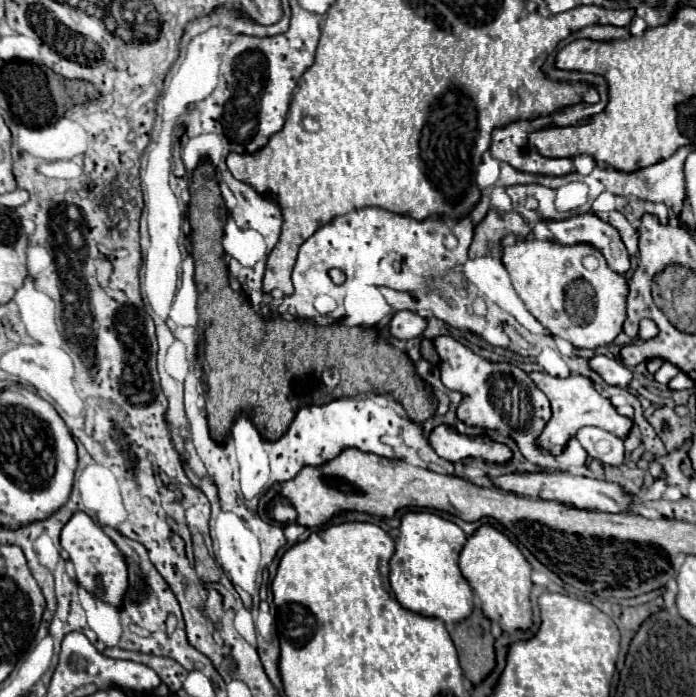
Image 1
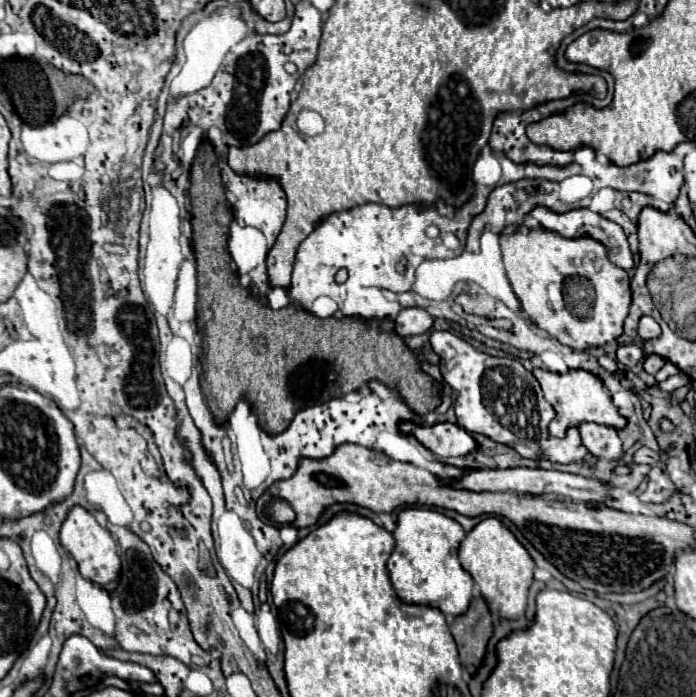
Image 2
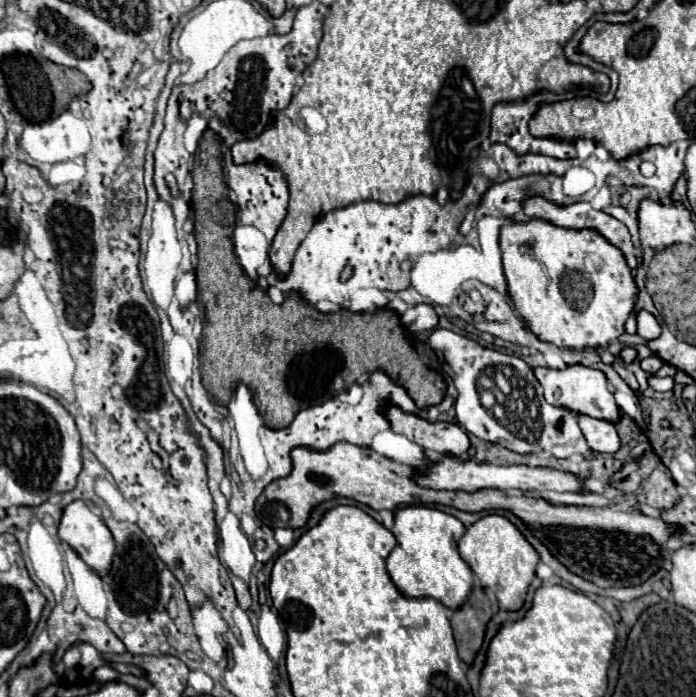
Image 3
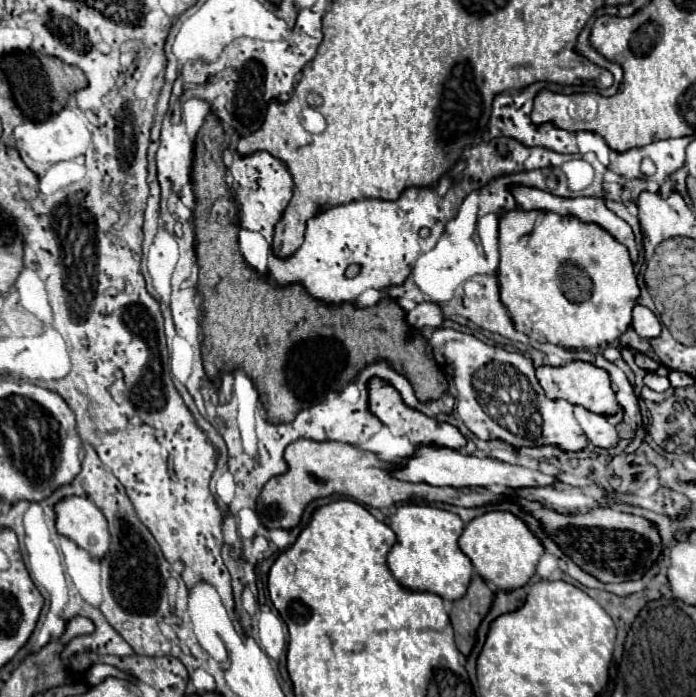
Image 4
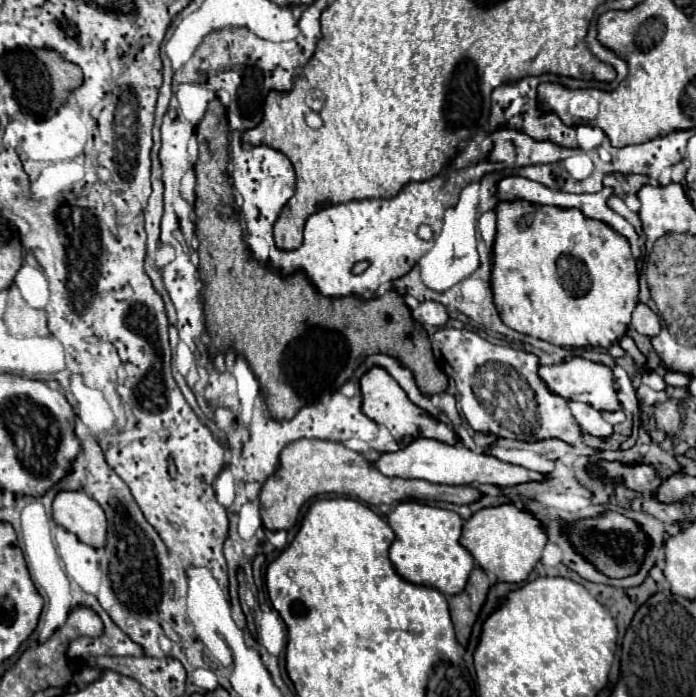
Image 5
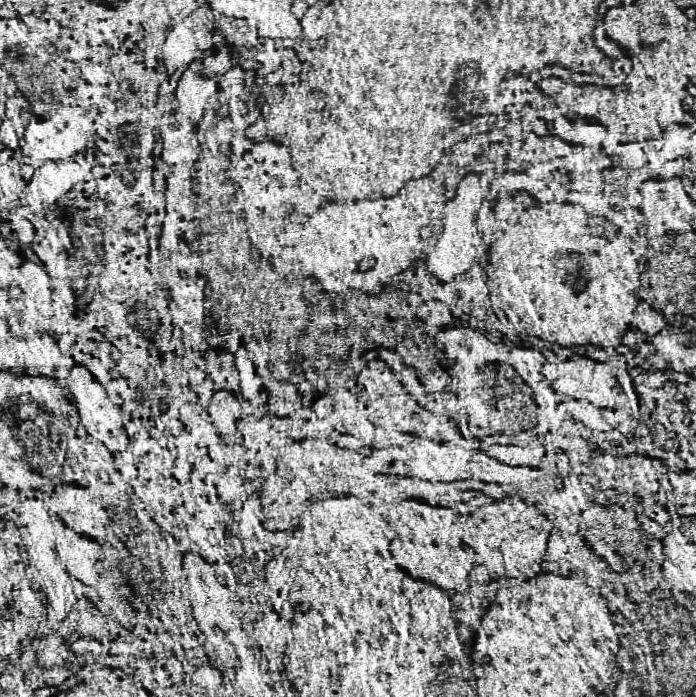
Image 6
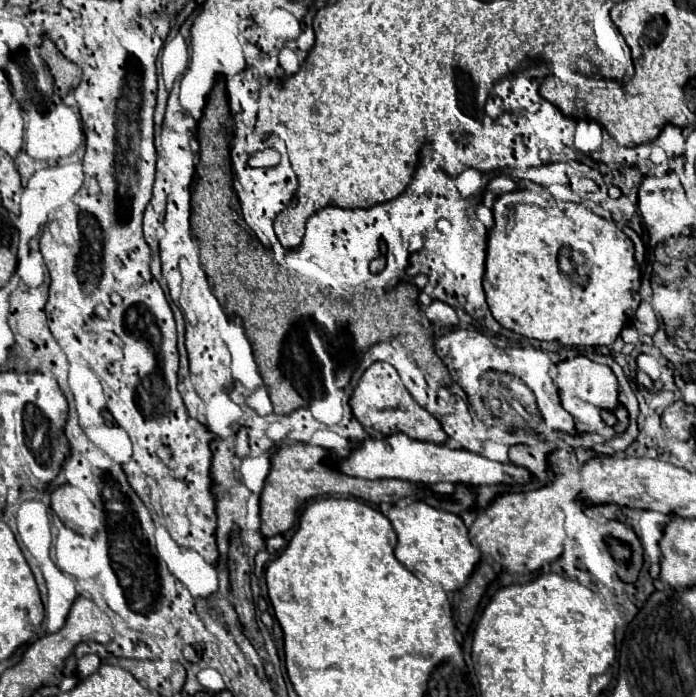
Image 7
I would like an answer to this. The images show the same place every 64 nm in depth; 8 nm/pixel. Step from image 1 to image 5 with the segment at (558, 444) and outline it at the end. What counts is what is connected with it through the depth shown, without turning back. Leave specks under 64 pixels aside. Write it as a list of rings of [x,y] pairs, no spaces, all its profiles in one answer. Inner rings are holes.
[[[572,358],[568,362],[562,364],[554,364],[554,366],[540,366],[538,376],[542,378],[542,382],[548,386],[548,390],[556,396],[562,396],[566,400],[576,400],[576,402],[584,402],[588,406],[592,406],[594,410],[620,410],[620,402],[616,398],[616,390],[614,390],[614,378],[612,378],[612,370],[590,362],[586,358]]]

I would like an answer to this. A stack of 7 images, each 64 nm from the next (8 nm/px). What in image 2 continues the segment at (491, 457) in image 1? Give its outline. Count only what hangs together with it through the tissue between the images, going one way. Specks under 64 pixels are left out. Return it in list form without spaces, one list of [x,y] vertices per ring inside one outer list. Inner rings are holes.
[[[402,422],[400,430],[414,434],[428,450],[442,458],[466,456],[478,450],[478,442],[460,430],[456,424],[434,424],[434,426],[416,426],[412,422]]]

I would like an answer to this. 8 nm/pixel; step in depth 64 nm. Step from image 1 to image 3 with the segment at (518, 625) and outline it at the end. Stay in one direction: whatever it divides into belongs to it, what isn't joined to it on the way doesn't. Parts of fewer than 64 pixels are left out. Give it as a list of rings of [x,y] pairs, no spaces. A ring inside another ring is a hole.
[[[488,514],[480,518],[466,530],[462,540],[458,542],[458,550],[462,560],[480,580],[480,586],[496,596],[500,610],[512,612],[522,608],[526,590],[534,578],[534,570],[540,558],[512,522],[508,522],[504,516],[498,514]]]

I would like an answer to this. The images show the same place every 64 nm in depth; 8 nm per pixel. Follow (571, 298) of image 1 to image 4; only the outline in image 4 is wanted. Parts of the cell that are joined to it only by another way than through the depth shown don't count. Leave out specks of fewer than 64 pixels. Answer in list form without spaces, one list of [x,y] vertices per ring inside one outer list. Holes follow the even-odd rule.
[[[514,210],[514,212],[504,212],[500,216],[500,268],[498,268],[498,282],[500,282],[500,298],[506,304],[514,326],[532,336],[538,342],[550,342],[562,348],[606,348],[614,340],[618,340],[630,326],[632,322],[632,308],[636,306],[636,300],[640,296],[640,288],[636,284],[636,274],[634,266],[630,262],[626,246],[616,242],[606,230],[602,230],[596,224],[586,224],[580,222],[578,218],[562,218],[552,212],[524,212],[524,210]]]

